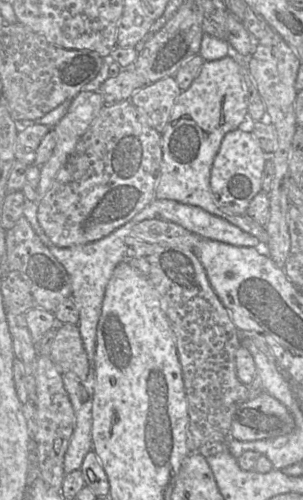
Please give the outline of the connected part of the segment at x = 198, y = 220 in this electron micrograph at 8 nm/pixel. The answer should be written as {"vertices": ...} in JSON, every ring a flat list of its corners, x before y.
{"vertices":[[153,199,130,221,134,224,145,219,162,219,177,223,202,238,220,241,235,246,253,246,259,239,245,232,226,219,204,209,171,199]]}

